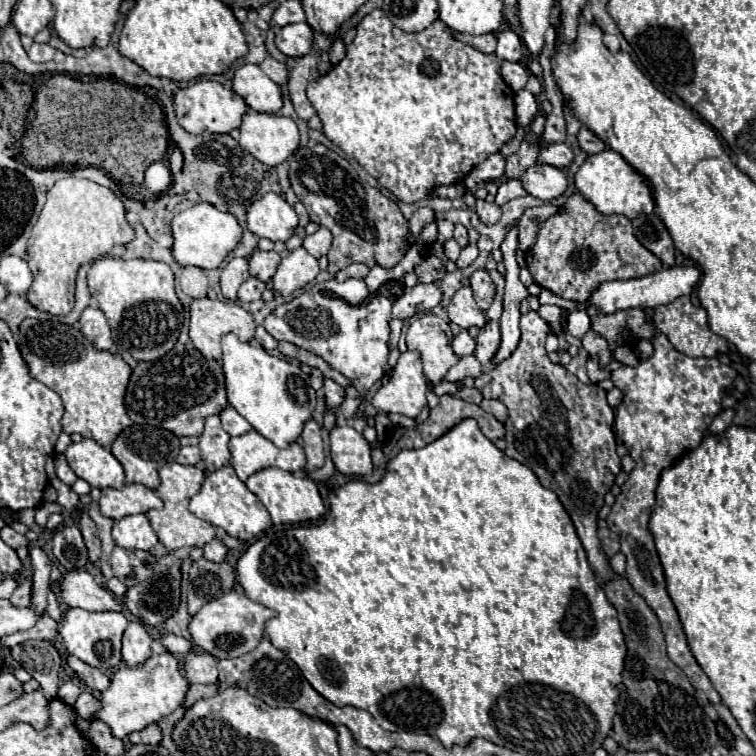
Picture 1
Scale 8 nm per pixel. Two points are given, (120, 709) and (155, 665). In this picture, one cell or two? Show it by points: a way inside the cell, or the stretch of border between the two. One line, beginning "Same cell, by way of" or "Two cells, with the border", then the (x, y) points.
Same cell, by way of (131, 683)

